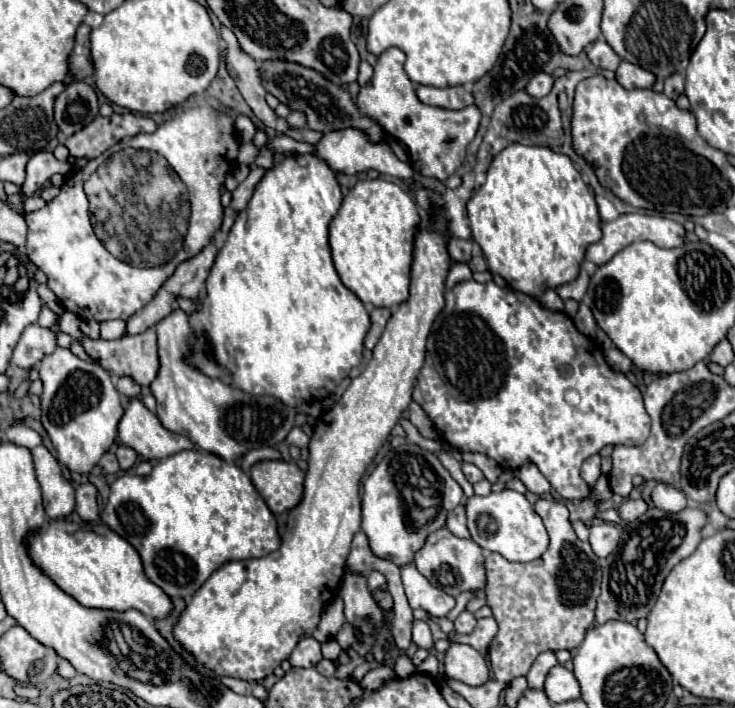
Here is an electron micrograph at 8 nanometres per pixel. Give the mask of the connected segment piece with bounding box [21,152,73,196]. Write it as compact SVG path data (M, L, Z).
M35 152L33 156L29 156L29 162L27 162L27 180L25 184L21 186L25 196L37 192L39 188L43 188L49 178L53 174L67 174L71 172L71 164L69 162L59 162L51 152Z

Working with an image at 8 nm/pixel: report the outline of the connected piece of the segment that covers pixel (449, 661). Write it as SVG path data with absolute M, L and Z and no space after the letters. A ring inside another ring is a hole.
M453 642L445 654L445 674L469 686L483 686L489 682L489 666L485 658L467 644Z

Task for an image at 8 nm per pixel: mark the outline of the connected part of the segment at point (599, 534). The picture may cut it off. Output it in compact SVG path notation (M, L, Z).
M601 522L601 524L593 524L589 530L591 530L589 544L593 552L599 558L607 558L617 548L617 542L621 536L619 526L615 526L613 522Z

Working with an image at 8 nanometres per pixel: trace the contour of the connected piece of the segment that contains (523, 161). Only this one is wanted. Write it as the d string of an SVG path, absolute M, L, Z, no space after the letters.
M511 144L505 150L501 150L499 156L495 156L495 160L490 163L486 171L485 184L477 189L472 194L471 200L467 202L467 214L469 214L469 226L471 226L473 240L481 246L481 250L485 254L485 260L487 260L487 264L491 268L491 272L493 274L499 274L509 286L515 284L515 290L519 290L523 294L529 294L533 298L539 298L545 290L559 288L559 286L563 286L567 282L573 282L579 276L579 268L581 268L581 262L585 260L587 246L593 244L593 242L597 242L601 238L601 218L599 218L599 210L597 210L597 204L595 204L593 192L583 184L581 174L577 172L577 168L573 166L573 162L565 154L557 154L557 152L553 152L551 148L545 148L545 146Z

